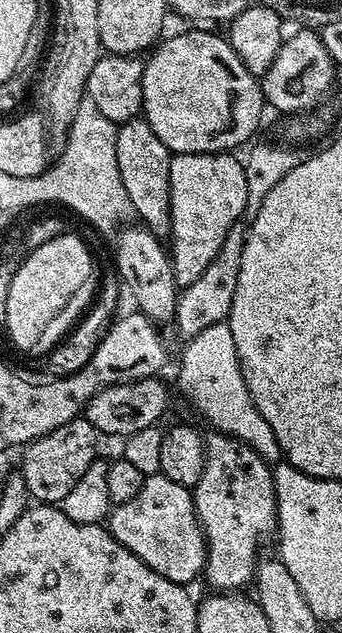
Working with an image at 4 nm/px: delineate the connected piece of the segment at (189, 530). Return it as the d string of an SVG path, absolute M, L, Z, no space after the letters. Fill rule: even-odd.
M160 473L147 477L140 493L132 501L117 504L109 512L108 530L148 569L160 573L173 583L190 585L194 578L203 574L206 566L206 538L198 524L198 514L194 508L191 488L176 485Z

